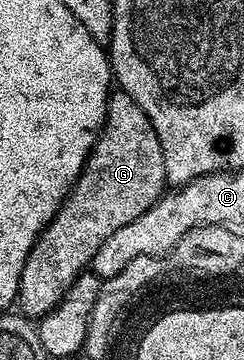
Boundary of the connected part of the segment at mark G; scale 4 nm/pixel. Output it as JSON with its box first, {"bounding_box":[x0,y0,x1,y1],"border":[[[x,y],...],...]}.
{"bounding_box":[16,91,167,319],"border":[[[121,91],[111,92],[106,104],[106,122],[102,125],[98,142],[88,155],[77,183],[56,211],[54,218],[42,230],[32,251],[28,251],[16,298],[21,316],[41,319],[45,313],[52,311],[52,307],[60,303],[60,299],[66,294],[68,287],[72,287],[77,277],[90,269],[90,260],[94,258],[96,251],[100,251],[104,239],[108,239],[112,231],[125,227],[127,223],[132,223],[132,219],[144,215],[144,211],[157,203],[167,189],[164,151],[160,151],[160,139],[156,139],[156,131],[148,115],[140,111],[140,103],[136,103],[136,99]]]}

